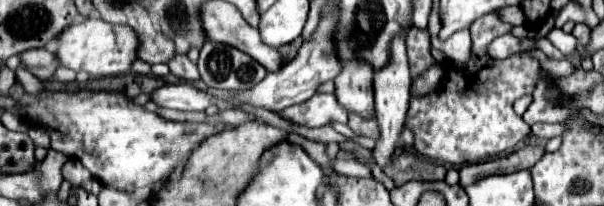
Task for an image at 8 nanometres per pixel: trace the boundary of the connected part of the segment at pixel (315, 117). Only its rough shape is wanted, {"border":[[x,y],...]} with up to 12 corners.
{"border":[[315,94],[277,114],[309,128],[347,124],[335,94]]}

